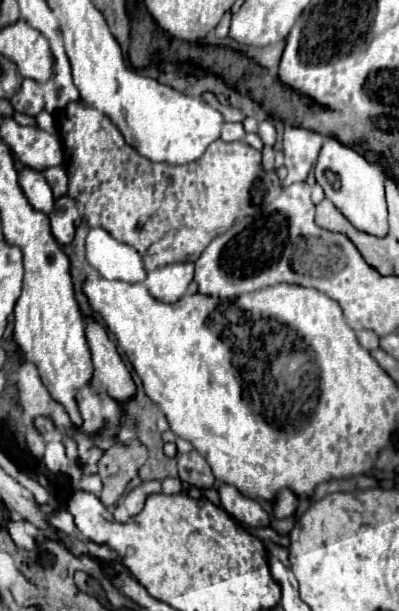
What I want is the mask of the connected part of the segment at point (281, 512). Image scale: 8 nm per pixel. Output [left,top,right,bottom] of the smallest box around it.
[274,490,298,518]

